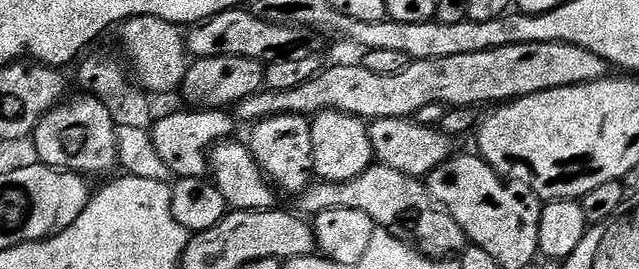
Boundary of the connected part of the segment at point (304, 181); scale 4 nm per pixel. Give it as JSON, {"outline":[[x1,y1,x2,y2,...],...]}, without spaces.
{"outline":[[277,115,259,119,249,128,248,146,260,169,279,192,287,191,291,197,305,191,312,182,314,154,310,124,311,120,304,115]]}

